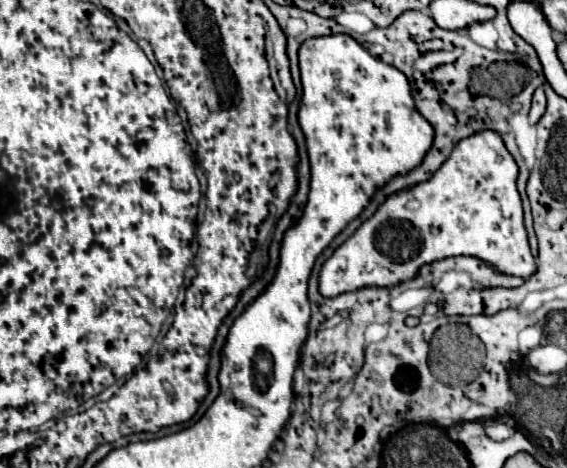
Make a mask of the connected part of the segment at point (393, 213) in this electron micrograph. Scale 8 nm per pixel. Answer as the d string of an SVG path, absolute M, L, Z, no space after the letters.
M481 131L459 141L431 179L389 195L373 213L373 217L363 221L361 227L339 249L335 249L335 253L321 267L319 293L323 297L337 297L341 293L369 285L391 287L415 277L421 265L455 255L473 255L491 263L501 273L527 279L535 273L537 265L529 251L523 225L523 207L515 181L517 163L513 161L511 153L505 149L503 139L497 133Z

